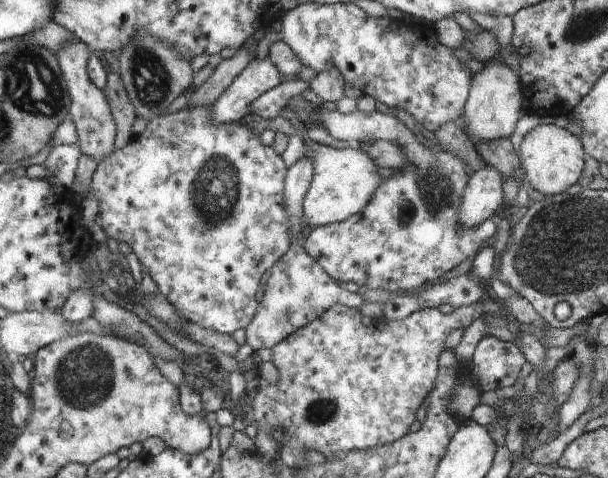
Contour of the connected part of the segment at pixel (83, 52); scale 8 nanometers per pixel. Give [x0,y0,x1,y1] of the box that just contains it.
[55,37,117,165]

